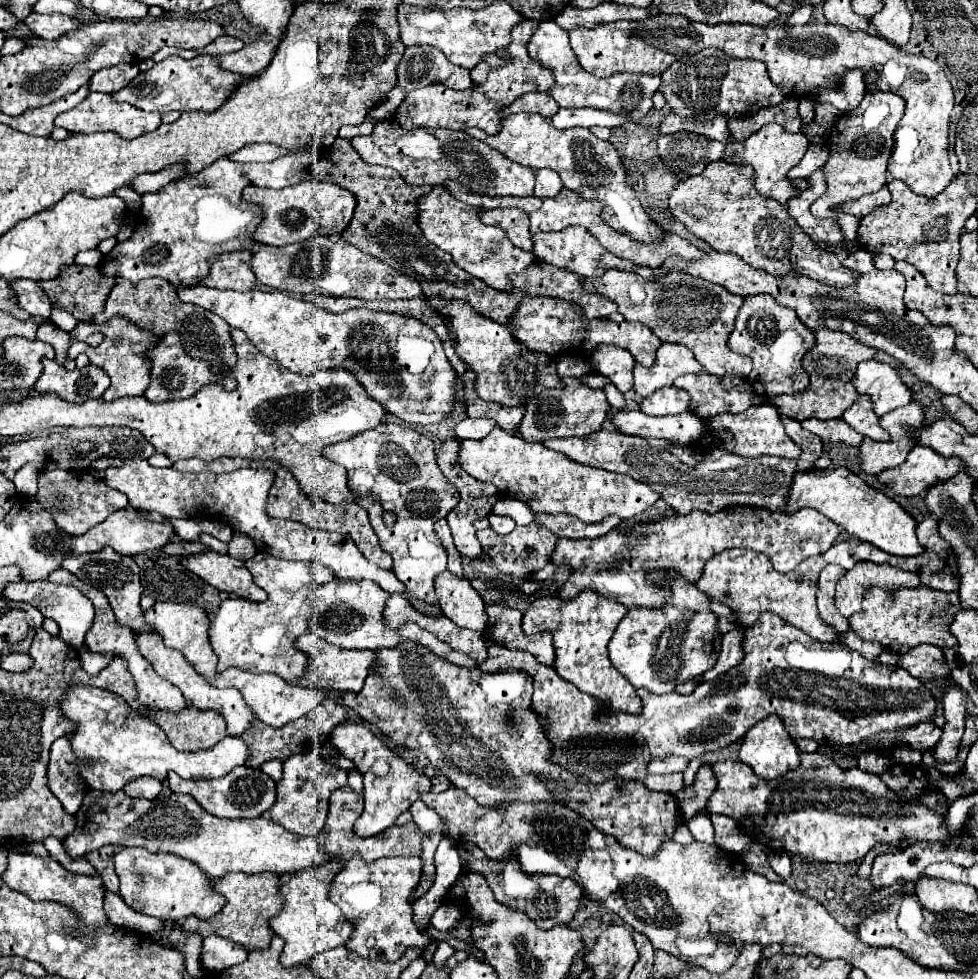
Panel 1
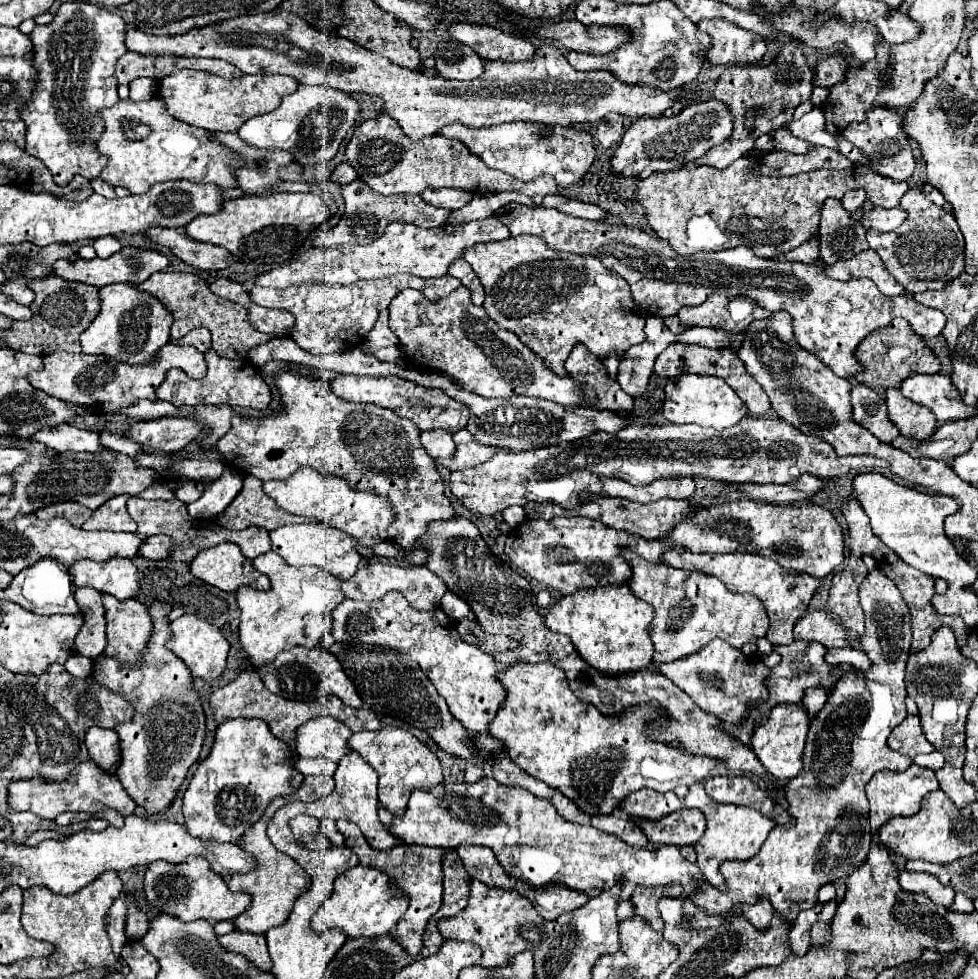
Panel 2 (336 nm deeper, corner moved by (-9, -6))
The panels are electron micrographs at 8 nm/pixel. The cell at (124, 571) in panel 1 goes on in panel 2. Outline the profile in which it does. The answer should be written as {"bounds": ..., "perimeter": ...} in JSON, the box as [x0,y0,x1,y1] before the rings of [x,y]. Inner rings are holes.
{"bounds":[70,557,138,599],"perimeter":[[[114,557],[104,563],[78,561],[70,569],[76,587],[92,587],[100,593],[110,593],[116,599],[130,599],[138,595],[138,573],[130,559]]]}

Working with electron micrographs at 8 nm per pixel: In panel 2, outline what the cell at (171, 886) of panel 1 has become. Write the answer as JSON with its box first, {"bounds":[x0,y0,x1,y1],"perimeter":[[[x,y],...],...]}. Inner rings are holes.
{"bounds":[144,857,250,921],"perimeter":[[[190,857],[178,865],[170,865],[166,861],[152,863],[146,871],[144,891],[146,899],[158,911],[166,911],[168,915],[180,917],[182,921],[232,921],[250,905],[248,893],[230,893],[226,881],[210,869],[210,863],[206,863],[206,859],[198,857]]]}

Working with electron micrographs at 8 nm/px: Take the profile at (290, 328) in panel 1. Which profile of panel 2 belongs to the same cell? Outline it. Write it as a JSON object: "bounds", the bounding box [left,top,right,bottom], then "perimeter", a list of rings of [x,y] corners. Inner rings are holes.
{"bounds":[332,375,468,435],"perimeter":[[[338,375],[336,379],[332,379],[332,389],[334,389],[334,393],[338,397],[342,397],[346,401],[374,403],[374,405],[392,409],[400,417],[414,421],[422,431],[428,431],[428,429],[444,429],[450,435],[454,435],[456,431],[460,431],[468,423],[468,409],[462,403],[450,399],[444,391],[440,391],[440,389],[426,389],[426,387],[416,385],[416,383],[410,383],[410,381],[392,377],[392,375],[388,375],[388,377]]]}

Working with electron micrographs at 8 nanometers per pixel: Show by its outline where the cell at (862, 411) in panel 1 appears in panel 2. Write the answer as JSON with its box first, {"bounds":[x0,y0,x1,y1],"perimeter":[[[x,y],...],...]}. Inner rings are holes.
{"bounds":[886,389,938,439],"perimeter":[[[898,389],[886,391],[886,405],[890,419],[898,425],[904,437],[930,439],[938,429],[938,419],[934,419],[934,413],[930,413],[928,407],[902,397]]]}

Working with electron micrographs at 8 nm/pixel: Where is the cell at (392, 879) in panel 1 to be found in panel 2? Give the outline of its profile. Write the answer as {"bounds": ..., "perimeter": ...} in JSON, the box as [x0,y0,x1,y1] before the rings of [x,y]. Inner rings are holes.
{"bounds":[354,843,446,955],"perimeter":[[[366,843],[356,845],[354,853],[360,857],[362,865],[372,865],[384,873],[388,873],[392,879],[396,879],[396,885],[406,891],[410,897],[410,907],[404,913],[404,917],[398,921],[396,929],[392,931],[392,937],[398,939],[398,943],[410,953],[418,955],[422,949],[422,933],[428,925],[428,919],[440,909],[442,905],[442,859],[446,855],[444,849],[440,847],[410,847],[410,845],[396,845],[394,849],[388,851],[374,851]]]}

